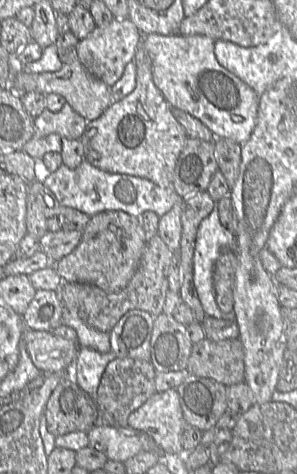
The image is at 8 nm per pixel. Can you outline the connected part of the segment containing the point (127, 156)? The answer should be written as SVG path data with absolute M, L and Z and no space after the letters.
M141 34L133 59L136 65L134 90L122 100L113 102L98 119L88 122L79 140L83 145L84 160L97 169L108 173L144 178L166 188L172 187L175 165L188 136L174 118L170 105L153 82L152 63L144 46L144 37Z

